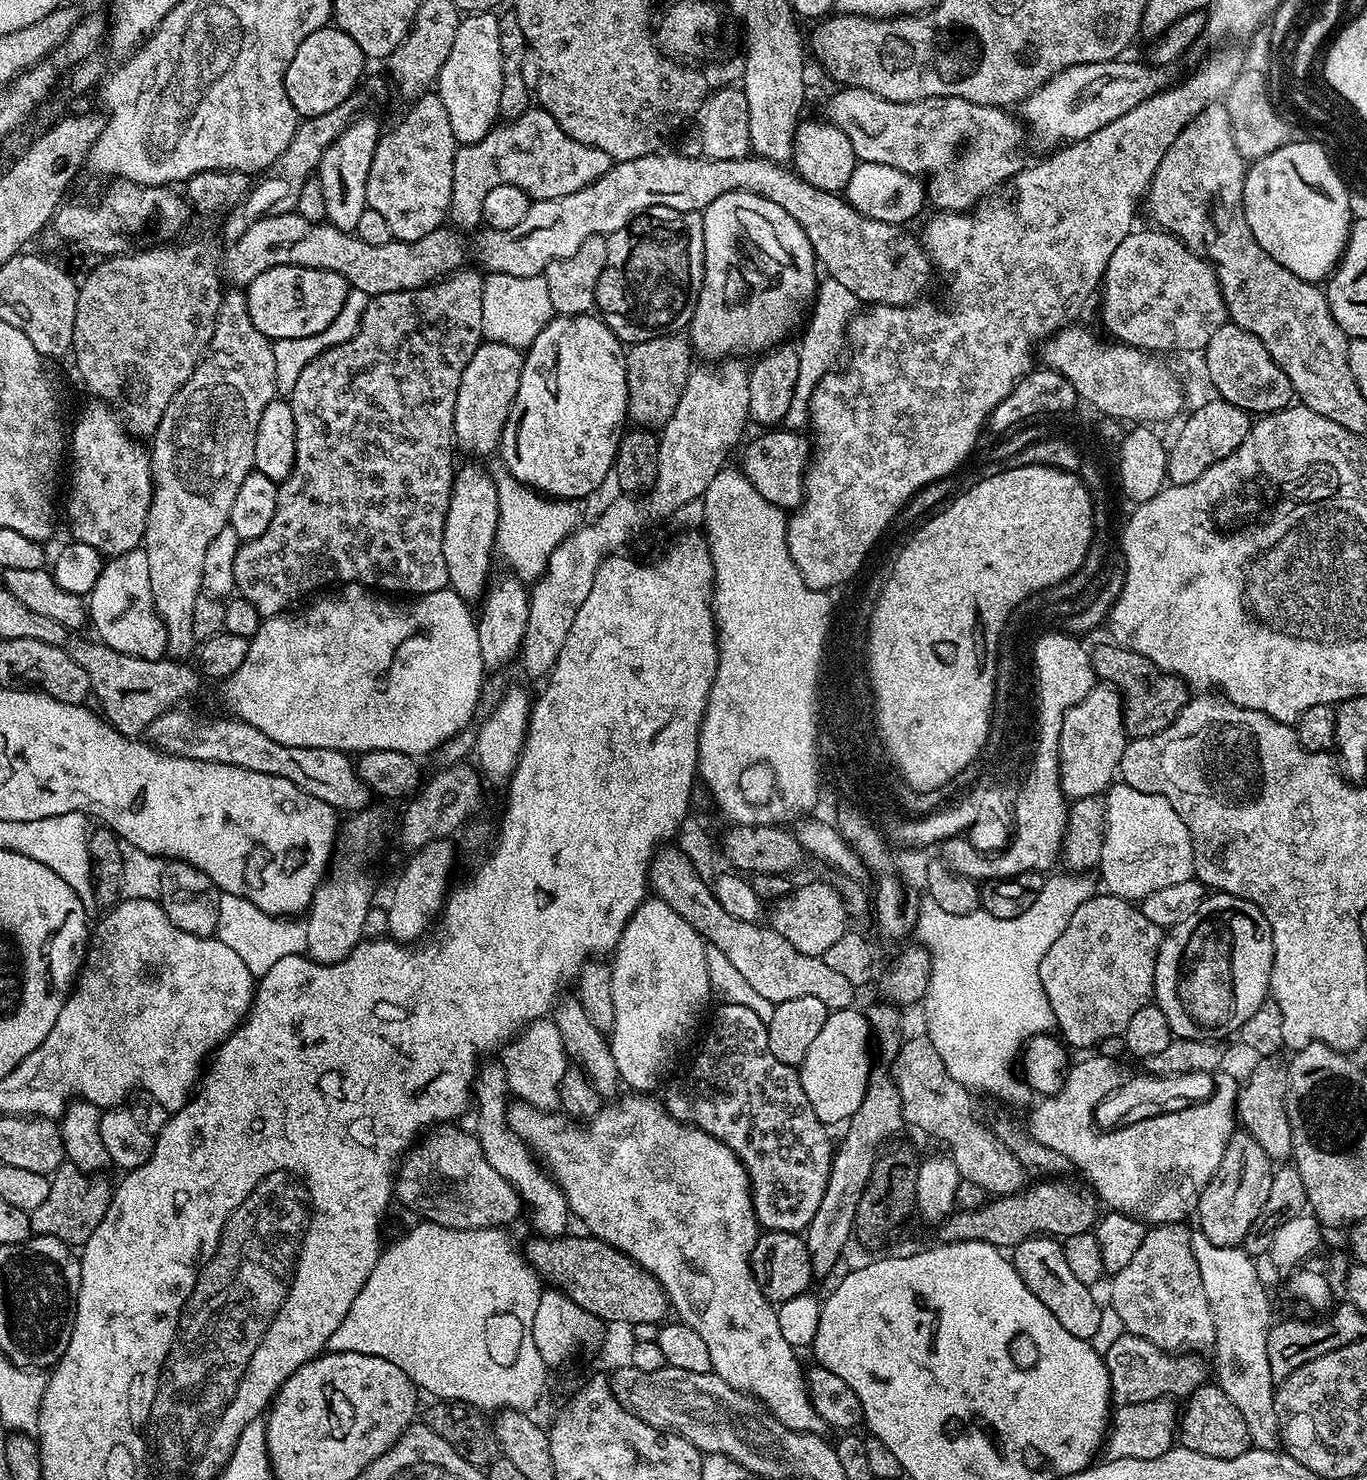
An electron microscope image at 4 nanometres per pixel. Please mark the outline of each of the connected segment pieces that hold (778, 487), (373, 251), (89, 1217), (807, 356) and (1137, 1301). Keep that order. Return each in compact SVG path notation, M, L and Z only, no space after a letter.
M780 430L765 431L768 432L765 436L750 441L748 445L745 443L738 467L744 477L756 487L758 494L766 498L766 502L785 510L795 510L804 498L804 474L808 471L810 440L807 435L796 430L776 431Z
M287 212L274 218L262 218L250 226L242 234L242 238L231 241L222 252L222 276L232 286L247 286L258 274L270 270L274 266L302 266L303 268L321 268L327 272L337 272L348 283L349 289L362 290L370 298L382 294L394 294L402 290L414 290L424 288L428 284L434 284L446 276L459 272L465 267L468 256L468 244L460 236L459 231L448 226L435 228L430 234L426 234L417 240L393 239L386 242L386 246L370 246L370 242L362 242L351 232L338 230L333 224L327 222L315 224L306 222L297 212Z
M67 1162L63 1164L51 1177L52 1185L50 1194L46 1194L46 1202L30 1213L33 1233L58 1238L69 1246L84 1245L90 1234L94 1234L98 1222L102 1222L112 1200L114 1188L111 1183L108 1185L106 1177L104 1174L86 1174Z
M825 277L816 289L816 299L810 309L806 322L806 332L798 343L799 354L798 381L795 383L794 394L791 396L790 408L785 416L785 423L793 429L800 430L808 421L808 400L813 394L822 377L833 371L839 364L838 358L842 348L846 346L848 323L859 309L860 301L850 290L832 277Z
M1183 1223L1157 1224L1145 1231L1132 1261L1111 1277L1112 1308L1124 1332L1146 1338L1165 1352L1196 1354L1215 1345L1216 1331L1191 1248L1193 1233L1184 1227Z

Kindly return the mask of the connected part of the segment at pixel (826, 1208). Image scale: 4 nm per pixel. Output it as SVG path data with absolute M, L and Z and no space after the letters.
M887 1002L879 1003L866 1008L875 1052L866 1094L858 1110L854 1110L854 1114L846 1121L846 1127L843 1129L844 1137L841 1138L840 1144L838 1140L835 1145L830 1174L826 1182L826 1194L822 1194L822 1202L818 1202L818 1214L814 1214L814 1218L808 1223L806 1229L808 1253L812 1259L812 1274L816 1278L826 1275L839 1262L844 1243L848 1239L850 1241L853 1239L858 1202L862 1198L868 1181L872 1179L872 1167L876 1165L878 1155L876 1147L887 1136L892 1136L899 1128L905 1127L902 1098L898 1094L896 1078L892 1075L896 1055L900 1053L900 1045L906 1039L905 1033L900 1033L901 1009Z

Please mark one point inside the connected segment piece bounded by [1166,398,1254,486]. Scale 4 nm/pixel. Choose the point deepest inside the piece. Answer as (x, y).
(1214, 431)

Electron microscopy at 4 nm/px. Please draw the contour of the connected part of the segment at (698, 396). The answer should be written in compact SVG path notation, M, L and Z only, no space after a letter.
M732 362L729 368L724 368L721 372L715 372L715 367L704 366L708 368L700 368L700 366L693 367L692 373L688 375L688 381L686 382L686 390L682 390L682 398L678 398L678 406L674 406L674 414L670 414L670 422L666 422L664 427L659 429L658 439L660 445L658 446L658 478L654 481L651 488L648 489L647 493L641 495L637 498L632 494L620 494L617 495L617 500L612 500L604 509L600 512L600 517L591 524L591 522L585 522L580 525L576 531L572 532L567 536L561 544L559 544L554 550L554 554L550 554L548 559L548 564L544 568L543 574L540 575L539 580L535 581L531 585L529 600L529 620L526 626L524 640L521 643L520 651L518 655L518 664L524 667L524 672L528 676L540 676L539 678L547 677L548 673L551 672L554 662L558 662L558 654L562 654L562 646L566 642L566 634L570 634L570 626L574 622L574 618L578 615L578 606L582 606L582 602L586 602L586 597L590 594L590 586L594 586L594 574L598 570L598 566L604 559L613 554L619 553L620 548L624 543L627 542L631 536L636 536L639 534L643 528L648 528L651 526L655 520L664 520L667 516L672 516L675 514L679 508L684 508L687 504L692 504L703 497L706 486L710 486L710 482L714 482L714 474L718 474L721 468L725 467L726 461L724 460L728 456L728 451L735 446L736 443L739 445L741 443L740 435L744 432L744 423L749 423L750 417L748 414L748 407L750 406L750 386L748 385L748 373L750 371L749 365L744 362Z

